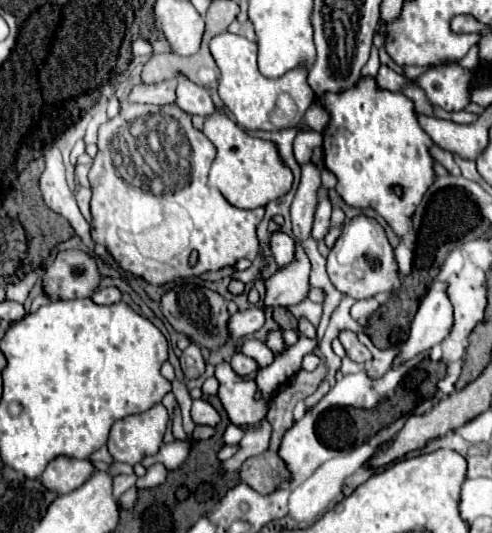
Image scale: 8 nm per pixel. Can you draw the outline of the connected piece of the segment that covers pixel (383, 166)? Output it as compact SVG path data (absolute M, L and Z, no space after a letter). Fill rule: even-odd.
M361 75L361 83L357 83L353 91L341 91L341 95L319 95L317 101L329 113L329 125L323 131L323 161L325 169L337 177L335 191L349 207L373 209L385 219L385 223L399 239L405 237L409 233L417 203L421 203L425 191L433 185L435 179L435 159L429 153L433 141L417 123L415 103L403 93L391 93L377 87L375 77L371 75ZM393 187L401 187L401 193L393 191Z

